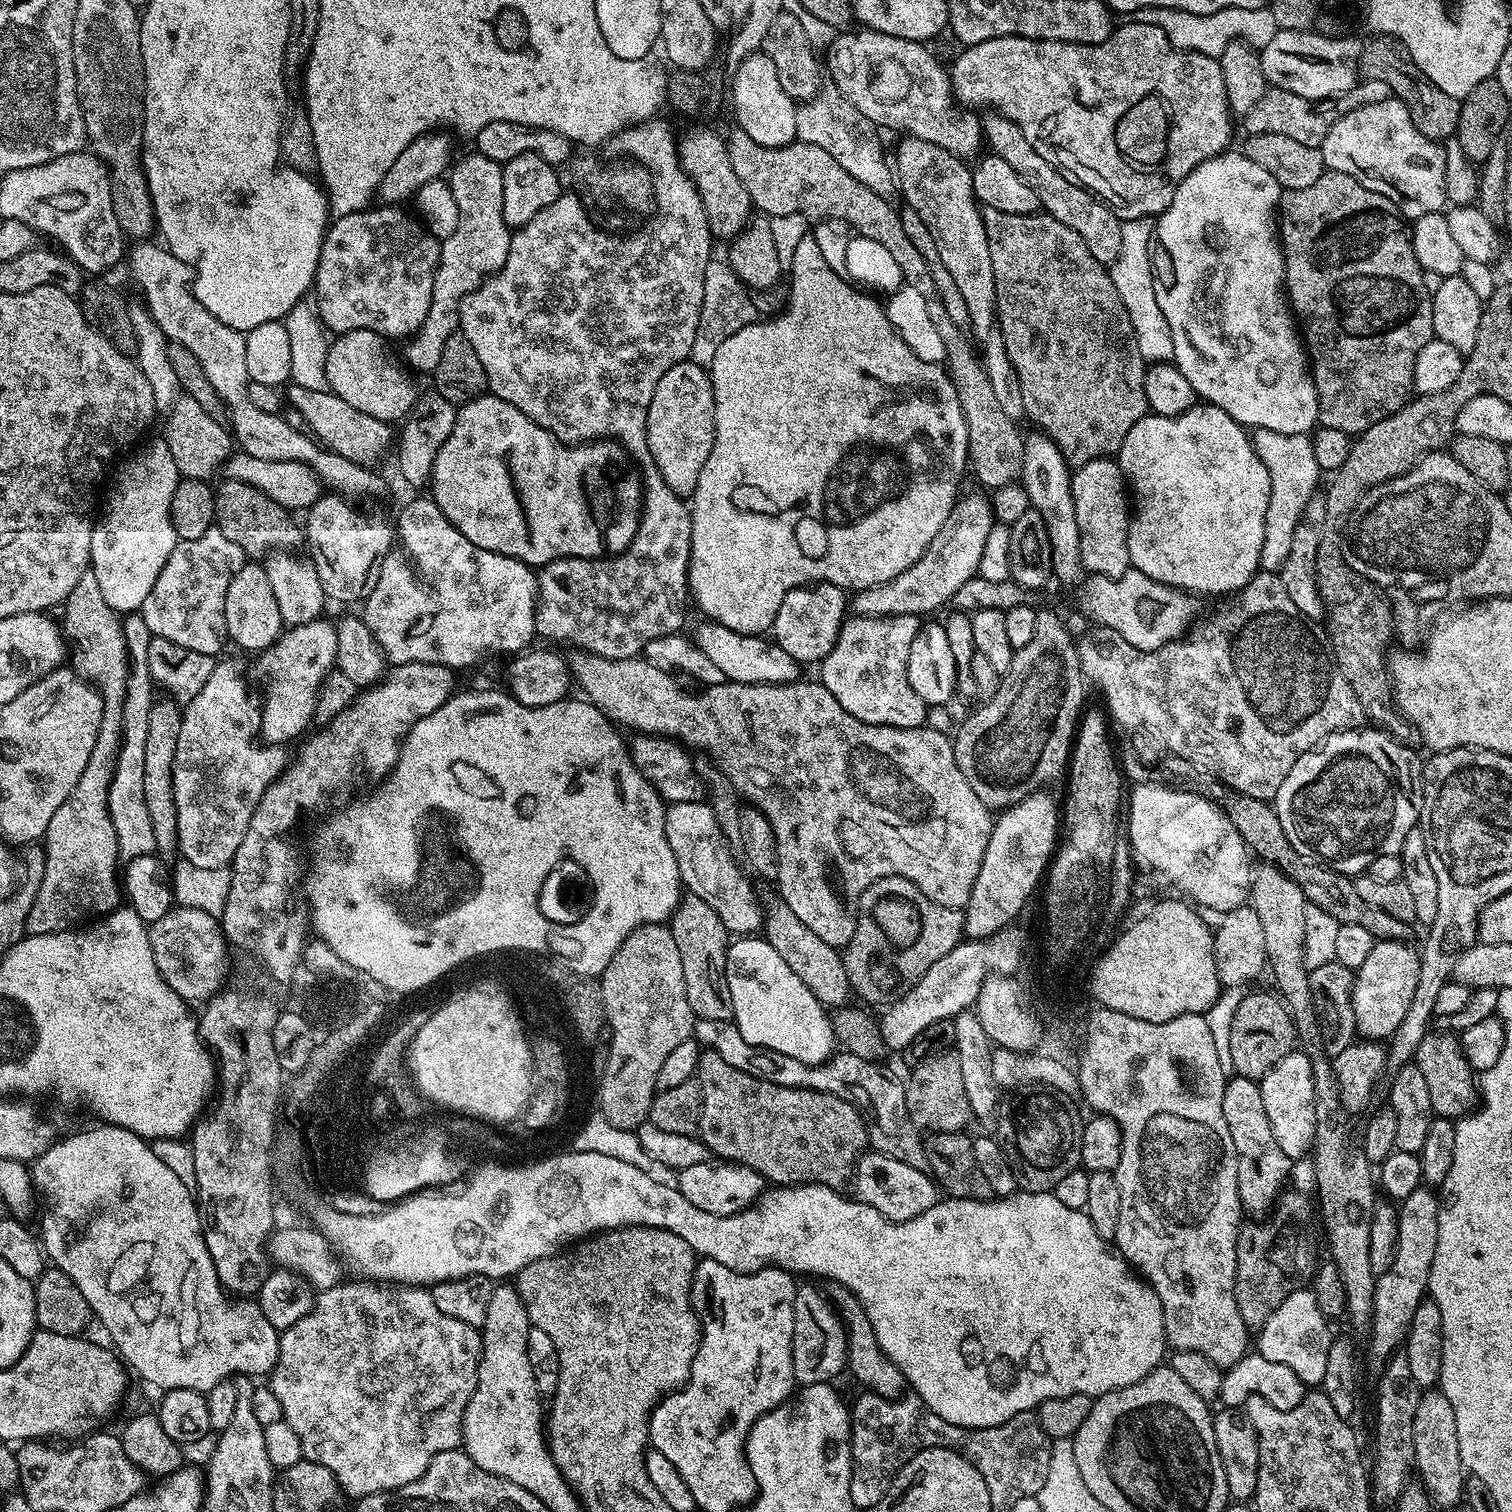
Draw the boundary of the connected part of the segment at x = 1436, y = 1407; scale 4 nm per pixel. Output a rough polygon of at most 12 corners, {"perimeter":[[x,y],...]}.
{"perimeter":[[1421,1391],[1415,1473],[1437,1509],[1464,1495],[1454,1408]]}

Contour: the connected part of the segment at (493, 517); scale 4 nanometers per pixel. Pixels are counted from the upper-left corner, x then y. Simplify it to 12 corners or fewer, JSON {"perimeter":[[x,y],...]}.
{"perimeter":[[491,394],[457,407],[431,499],[543,566],[625,552],[615,439],[566,445]]}

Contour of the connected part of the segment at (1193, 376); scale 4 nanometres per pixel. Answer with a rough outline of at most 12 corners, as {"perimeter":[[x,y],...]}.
{"perimeter":[[1229,150],[1156,220],[1172,360],[1245,429],[1308,434],[1282,189]]}

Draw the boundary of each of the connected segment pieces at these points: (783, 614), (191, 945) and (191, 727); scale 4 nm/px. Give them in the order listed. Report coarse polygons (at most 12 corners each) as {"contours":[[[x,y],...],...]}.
{"contours":[[[817,582],[790,590],[770,636],[815,665],[845,619],[845,589]],[[176,906],[148,937],[183,1000],[225,987],[230,949],[217,917]],[[244,664],[184,709],[178,852],[228,868],[290,763],[260,748]]]}

